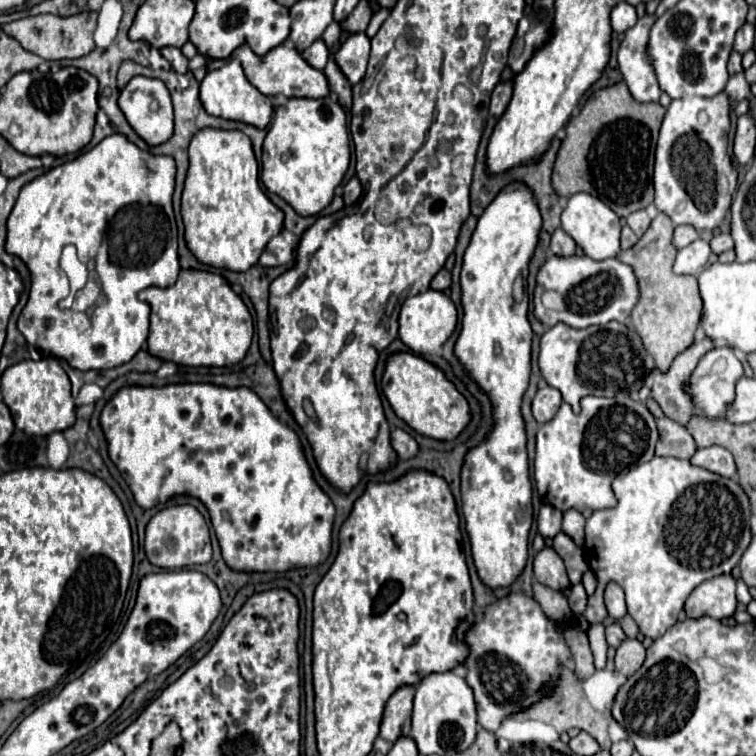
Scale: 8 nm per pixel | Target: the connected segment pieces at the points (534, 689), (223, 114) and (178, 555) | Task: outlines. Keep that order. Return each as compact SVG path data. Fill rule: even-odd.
M514 592L488 606L482 622L476 622L468 630L466 644L470 646L470 656L464 662L468 668L466 682L474 690L478 724L482 728L496 732L506 716L536 702L542 684L558 676L560 658L570 656L562 640L562 628L562 622L552 622L542 614L534 598Z
M238 58L226 62L222 68L210 70L206 74L206 78L200 84L200 100L202 100L208 114L220 116L220 118L226 118L226 120L246 122L246 124L252 124L256 128L266 128L270 118L272 118L272 112L274 112L272 100L268 96L264 96L262 92L258 92L248 82Z
M168 506L160 510L146 526L144 550L150 564L166 570L208 562L212 558L212 545L204 516L194 506Z

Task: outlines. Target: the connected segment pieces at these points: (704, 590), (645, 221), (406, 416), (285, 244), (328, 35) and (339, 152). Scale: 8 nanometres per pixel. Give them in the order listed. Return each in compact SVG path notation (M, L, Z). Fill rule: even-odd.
M716 576L702 582L686 600L684 610L688 618L712 616L724 620L736 614L736 582L732 576Z
M638 210L638 212L634 212L634 214L630 214L628 218L628 226L634 230L634 234L640 238L646 230L648 230L648 226L650 226L650 216L646 214L646 210Z
M414 352L390 354L386 358L380 386L396 416L422 436L450 442L458 438L472 420L468 400L456 390L456 386L446 378L446 374Z
M283 229L278 236L274 236L268 246L264 248L258 264L262 266L280 266L288 264L294 257L294 247L299 241L299 237ZM296 237L296 240L295 240Z
M332 22L332 24L324 30L322 40L326 42L326 46L328 46L328 48L332 48L332 44L338 40L338 34L340 34L340 24L338 24L338 22Z
M290 98L286 104L276 108L274 122L268 128L262 147L261 181L270 190L284 198L298 214L314 216L324 210L334 198L336 186L342 182L350 164L350 140L346 128L346 114L332 98Z

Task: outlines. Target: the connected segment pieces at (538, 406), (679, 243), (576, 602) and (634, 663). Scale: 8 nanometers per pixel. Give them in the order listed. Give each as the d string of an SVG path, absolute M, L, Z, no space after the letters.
M542 386L542 388L536 392L534 400L532 400L532 412L534 412L536 422L538 422L538 424L544 424L544 422L548 422L550 418L554 418L554 414L556 414L558 408L560 408L560 404L562 404L560 392L558 392L556 388L552 388L552 386Z
M676 226L674 228L674 248L680 250L684 246L688 246L690 242L694 242L700 234L692 228L692 226Z
M574 584L572 586L572 594L568 596L568 603L573 613L582 614L586 609L588 595L582 584Z
M626 638L618 650L616 650L616 670L624 676L632 676L642 664L644 664L644 658L646 658L646 648L642 646L642 642L638 642L636 638L630 640Z

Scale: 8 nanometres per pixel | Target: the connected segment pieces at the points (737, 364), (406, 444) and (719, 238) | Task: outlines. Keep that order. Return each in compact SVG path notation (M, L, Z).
M722 346L706 352L704 358L698 362L696 370L692 372L690 386L688 386L688 392L692 394L696 410L710 418L722 418L726 412L726 406L734 400L734 386L742 378L742 374L744 374L742 362L738 360L736 352L730 350L730 346Z
M398 428L392 430L392 446L394 446L398 458L412 458L414 454L418 454L416 440L410 434L406 434L404 430L398 430Z
M716 234L716 236L712 238L710 246L712 246L712 252L722 254L722 252L726 252L726 250L734 248L734 240L732 240L732 236L730 236L730 234Z

